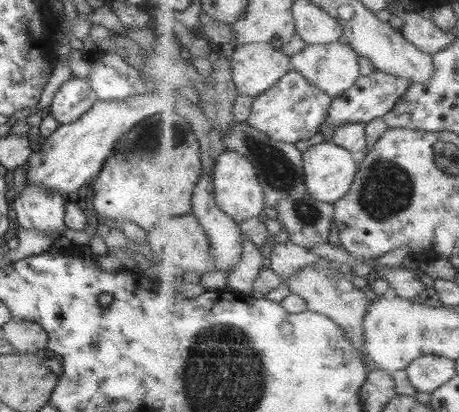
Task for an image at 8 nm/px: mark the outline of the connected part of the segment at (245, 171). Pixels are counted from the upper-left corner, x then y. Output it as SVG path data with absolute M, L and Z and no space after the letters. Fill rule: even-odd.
M226 150L217 160L213 172L215 199L217 204L236 223L249 218L259 217L267 206L266 193L255 165L238 151Z

